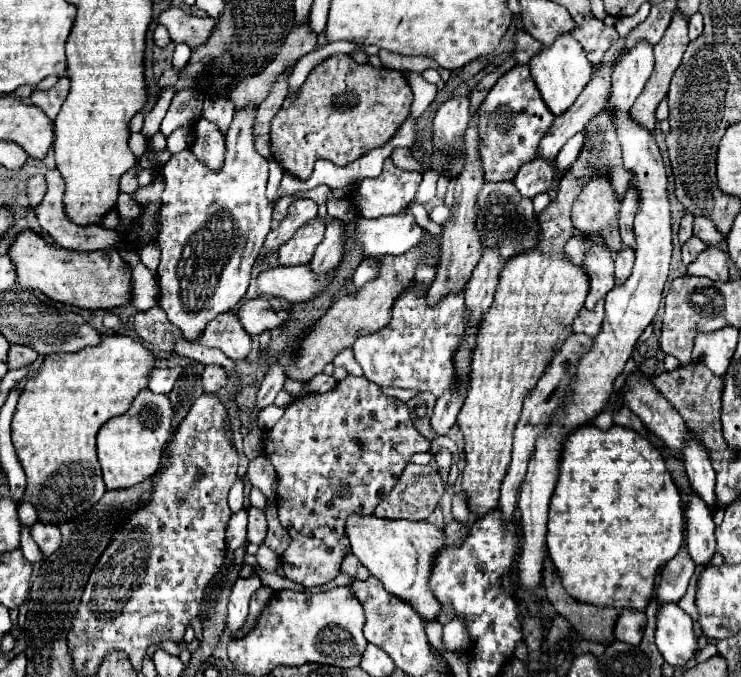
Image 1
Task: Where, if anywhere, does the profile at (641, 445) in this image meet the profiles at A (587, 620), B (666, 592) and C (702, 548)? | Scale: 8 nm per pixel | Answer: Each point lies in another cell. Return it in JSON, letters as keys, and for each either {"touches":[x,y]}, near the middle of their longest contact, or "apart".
{"A":{"touches":[571,595]},"B":{"touches":[670,558]},"C":{"touches":[683,524]}}

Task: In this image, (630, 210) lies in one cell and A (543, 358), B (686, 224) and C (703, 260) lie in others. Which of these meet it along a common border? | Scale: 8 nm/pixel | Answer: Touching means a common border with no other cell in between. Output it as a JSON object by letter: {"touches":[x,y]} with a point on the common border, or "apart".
{"A":{"touches":[625,193]},"B":"apart","C":"apart"}

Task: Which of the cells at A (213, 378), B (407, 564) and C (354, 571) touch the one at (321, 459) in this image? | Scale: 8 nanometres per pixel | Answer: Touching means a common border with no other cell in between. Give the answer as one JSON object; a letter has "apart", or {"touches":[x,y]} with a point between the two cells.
{"A":"apart","B":{"touches":[345,525]},"C":{"touches":[342,560]}}

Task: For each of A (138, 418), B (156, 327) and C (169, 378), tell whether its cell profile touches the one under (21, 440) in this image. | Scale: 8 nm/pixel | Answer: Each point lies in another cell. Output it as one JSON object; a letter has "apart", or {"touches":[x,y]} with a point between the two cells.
{"A":{"touches":[98,432]},"B":{"touches":[146,346]},"C":{"touches":[147,377]}}

